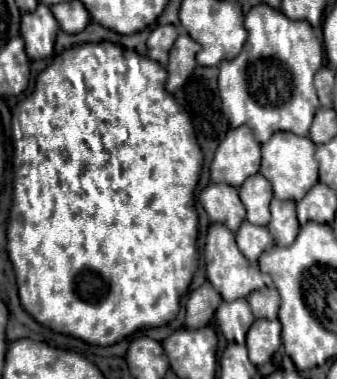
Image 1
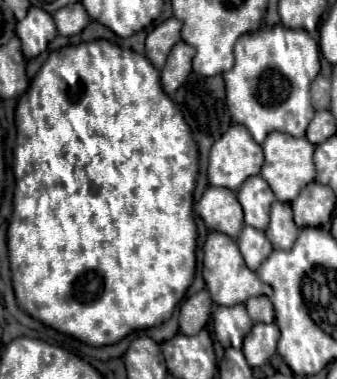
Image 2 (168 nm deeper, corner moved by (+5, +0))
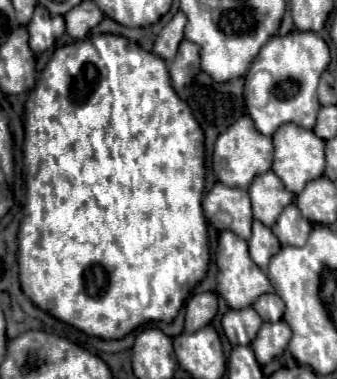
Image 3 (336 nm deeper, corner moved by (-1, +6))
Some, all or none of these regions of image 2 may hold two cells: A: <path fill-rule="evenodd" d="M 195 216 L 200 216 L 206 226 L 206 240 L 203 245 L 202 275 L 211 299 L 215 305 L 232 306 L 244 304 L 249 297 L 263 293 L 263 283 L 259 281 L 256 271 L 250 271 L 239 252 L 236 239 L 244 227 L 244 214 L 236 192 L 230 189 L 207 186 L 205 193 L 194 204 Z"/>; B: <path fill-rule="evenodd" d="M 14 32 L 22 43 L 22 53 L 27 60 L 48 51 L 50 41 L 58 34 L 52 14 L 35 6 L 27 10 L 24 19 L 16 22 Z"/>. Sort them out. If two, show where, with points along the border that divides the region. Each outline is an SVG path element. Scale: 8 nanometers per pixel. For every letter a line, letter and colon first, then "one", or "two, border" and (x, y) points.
A: two, border (207, 231), (219, 230), (235, 240)
B: one

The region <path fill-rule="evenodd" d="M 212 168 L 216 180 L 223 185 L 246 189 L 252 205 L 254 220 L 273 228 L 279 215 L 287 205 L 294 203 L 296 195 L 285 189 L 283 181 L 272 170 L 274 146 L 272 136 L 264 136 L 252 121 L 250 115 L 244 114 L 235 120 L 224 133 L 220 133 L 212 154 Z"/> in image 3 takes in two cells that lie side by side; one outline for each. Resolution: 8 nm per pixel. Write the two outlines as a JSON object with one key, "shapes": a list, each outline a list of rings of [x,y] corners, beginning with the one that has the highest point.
{"shapes":[[[[244,114],[235,120],[224,133],[220,133],[212,154],[212,168],[216,180],[223,185],[248,190],[251,182],[259,174],[272,170],[274,146],[272,136],[264,136],[252,121],[250,115]]],[[[273,172],[259,174],[248,188],[254,220],[273,228],[287,205],[294,203],[296,195],[285,189],[283,181]]]]}

